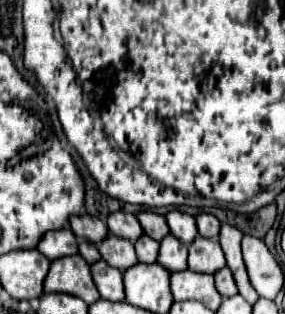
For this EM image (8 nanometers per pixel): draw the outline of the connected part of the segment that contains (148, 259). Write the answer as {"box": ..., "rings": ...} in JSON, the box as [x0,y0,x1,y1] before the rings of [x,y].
{"box":[135,235,159,263],"rings":[[[141,235],[135,241],[135,253],[137,253],[137,259],[141,263],[155,263],[157,251],[159,251],[159,243],[147,235]]]}

